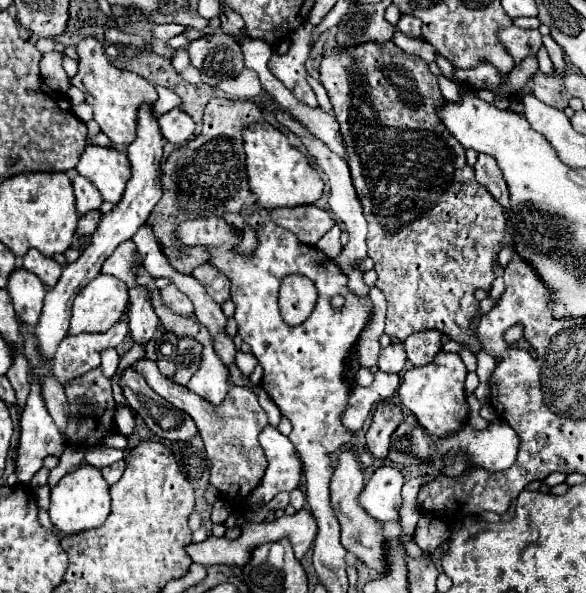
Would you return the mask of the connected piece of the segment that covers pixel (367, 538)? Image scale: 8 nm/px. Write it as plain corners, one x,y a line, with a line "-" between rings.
354,450
342,452
330,482
330,498
332,498
332,508
340,520
342,526
342,546
352,552
360,562
364,562
368,568
372,568
378,574
386,574
388,570
388,556
386,556
386,538
382,534
382,524
378,520
372,520
372,516
364,514
358,496
364,488
364,472
360,470
360,462

